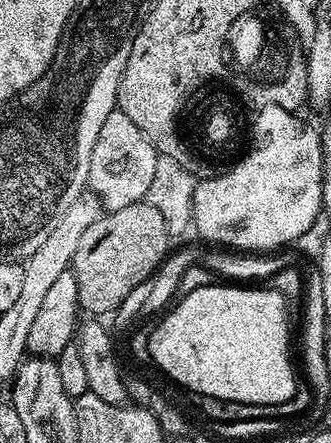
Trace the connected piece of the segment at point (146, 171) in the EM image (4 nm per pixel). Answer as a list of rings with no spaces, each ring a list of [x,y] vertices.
[[[115,110],[108,114],[108,118],[104,118],[96,146],[92,146],[89,191],[102,201],[106,212],[124,210],[124,206],[143,203],[148,194],[148,186],[152,186],[159,155],[158,149],[140,130],[140,126],[136,126],[128,114]]]

